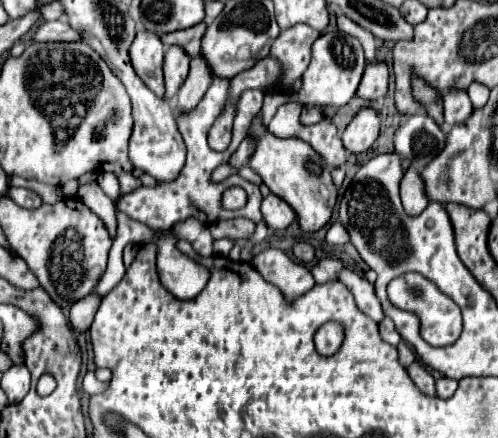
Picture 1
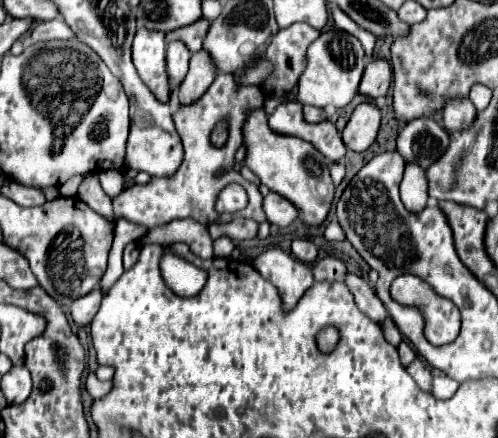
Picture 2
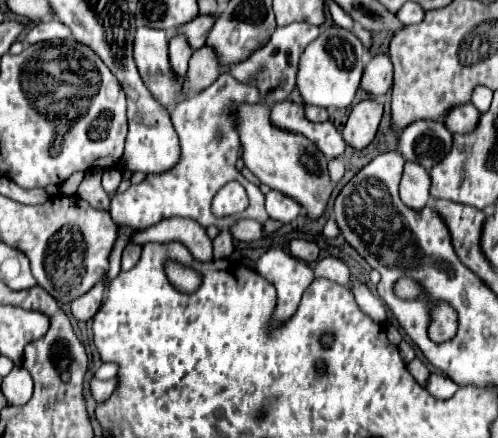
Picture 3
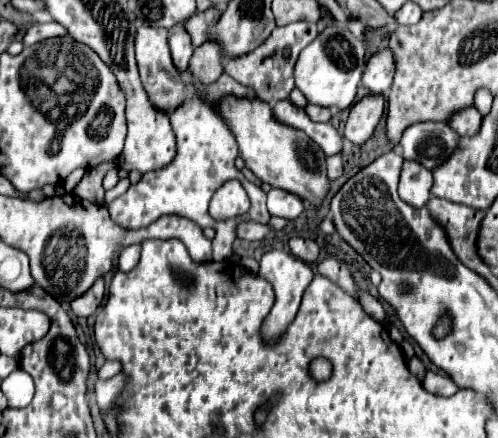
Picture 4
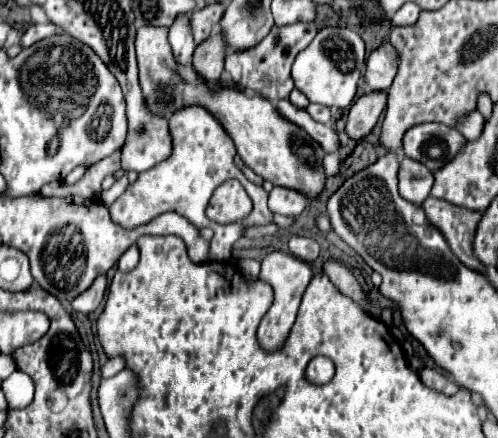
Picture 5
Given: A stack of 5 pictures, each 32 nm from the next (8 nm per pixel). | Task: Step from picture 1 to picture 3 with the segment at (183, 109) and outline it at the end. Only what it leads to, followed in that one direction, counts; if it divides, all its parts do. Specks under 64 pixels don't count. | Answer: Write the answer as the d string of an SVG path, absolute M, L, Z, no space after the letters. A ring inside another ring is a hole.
M200 48L190 58L190 68L186 74L186 80L182 84L182 96L200 94L204 88L208 88L220 74L220 64L216 60L216 54L212 48Z

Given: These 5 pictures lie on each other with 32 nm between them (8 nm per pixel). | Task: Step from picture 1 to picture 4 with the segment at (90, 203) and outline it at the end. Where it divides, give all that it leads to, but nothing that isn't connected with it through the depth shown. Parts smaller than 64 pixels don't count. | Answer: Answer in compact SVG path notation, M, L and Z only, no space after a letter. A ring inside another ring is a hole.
M104 162L104 164L100 164L100 166L94 166L94 168L86 170L86 174L84 174L84 178L80 180L80 184L76 186L74 194L80 196L80 198L84 198L84 200L88 200L88 202L104 204L104 206L106 206L106 202L104 202L102 178L104 178L104 174L106 174L108 170L112 170L112 168L118 168L118 164L116 164L116 162Z

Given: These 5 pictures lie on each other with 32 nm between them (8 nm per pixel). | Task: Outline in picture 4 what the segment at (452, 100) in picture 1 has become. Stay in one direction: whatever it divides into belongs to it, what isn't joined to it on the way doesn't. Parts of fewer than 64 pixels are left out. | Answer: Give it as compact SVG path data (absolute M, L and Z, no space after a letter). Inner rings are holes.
M472 106L466 108L464 112L456 112L456 116L448 120L448 126L452 126L452 130L458 132L460 136L472 136L480 130L480 122L482 122L482 114Z

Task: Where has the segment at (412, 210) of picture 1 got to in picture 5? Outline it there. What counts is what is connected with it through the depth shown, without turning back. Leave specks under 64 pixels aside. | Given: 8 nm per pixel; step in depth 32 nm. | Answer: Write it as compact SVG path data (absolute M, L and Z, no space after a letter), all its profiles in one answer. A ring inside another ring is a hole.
M402 158L398 176L400 176L400 196L410 204L422 206L422 202L430 196L430 188L434 182L432 172L416 160Z

